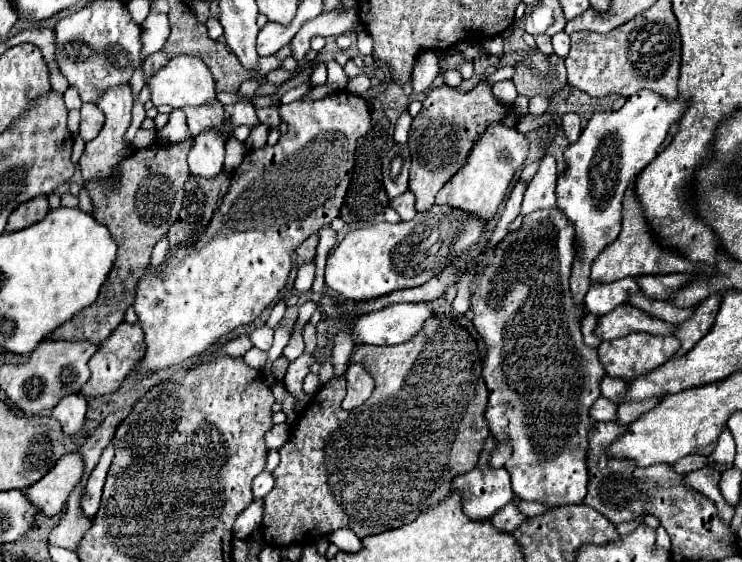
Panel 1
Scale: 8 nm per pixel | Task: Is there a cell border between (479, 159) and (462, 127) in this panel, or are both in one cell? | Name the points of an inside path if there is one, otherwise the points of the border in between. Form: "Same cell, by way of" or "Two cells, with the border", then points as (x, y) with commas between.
Two cells, with the border (435, 205), (438, 192), (462, 169), (465, 161), (468, 161), (469, 153), (471, 153), (476, 142), (492, 124), (503, 124), (508, 128), (516, 129)

